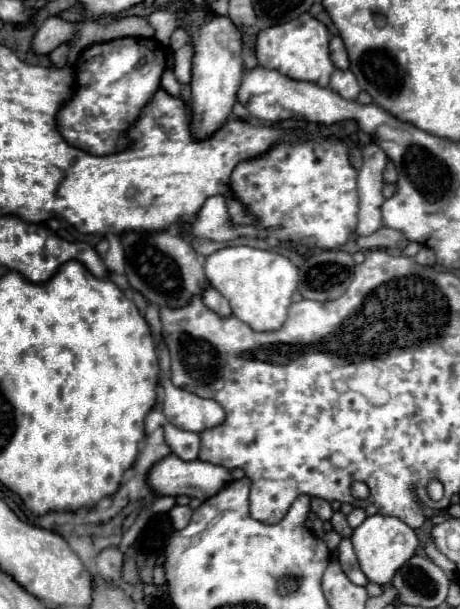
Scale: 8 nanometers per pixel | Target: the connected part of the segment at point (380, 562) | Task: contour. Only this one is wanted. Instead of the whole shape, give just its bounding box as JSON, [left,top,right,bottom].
[351,515,417,583]

